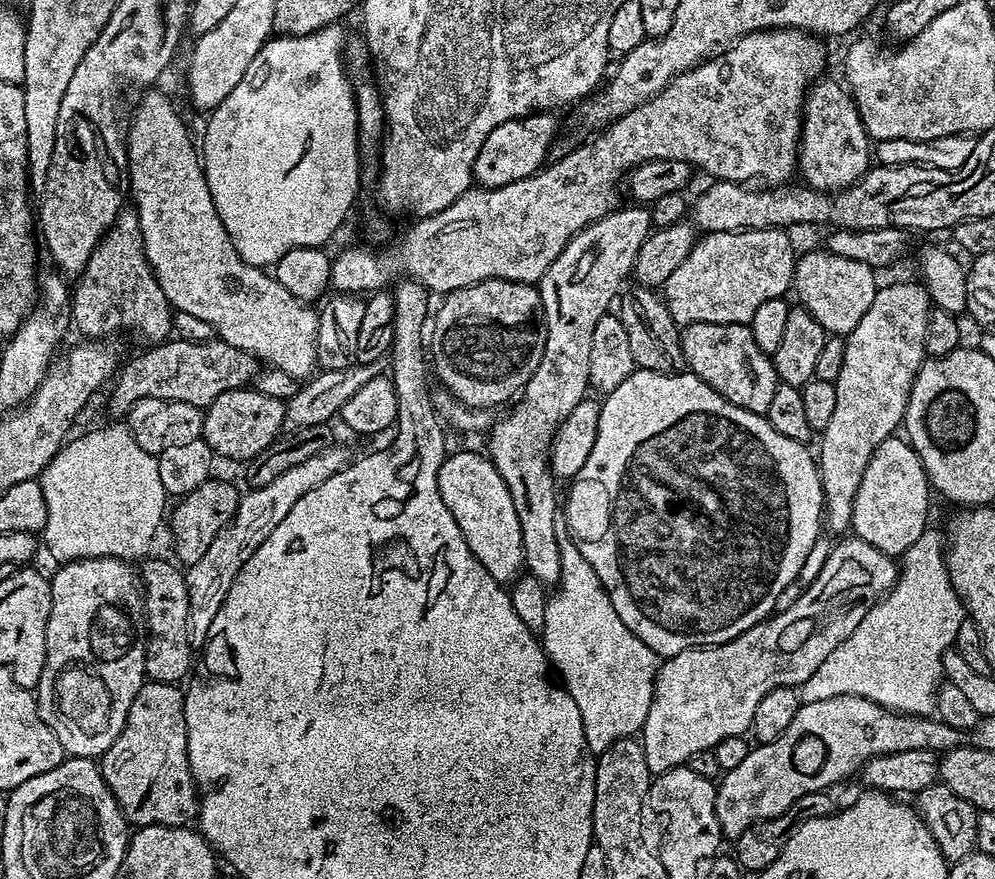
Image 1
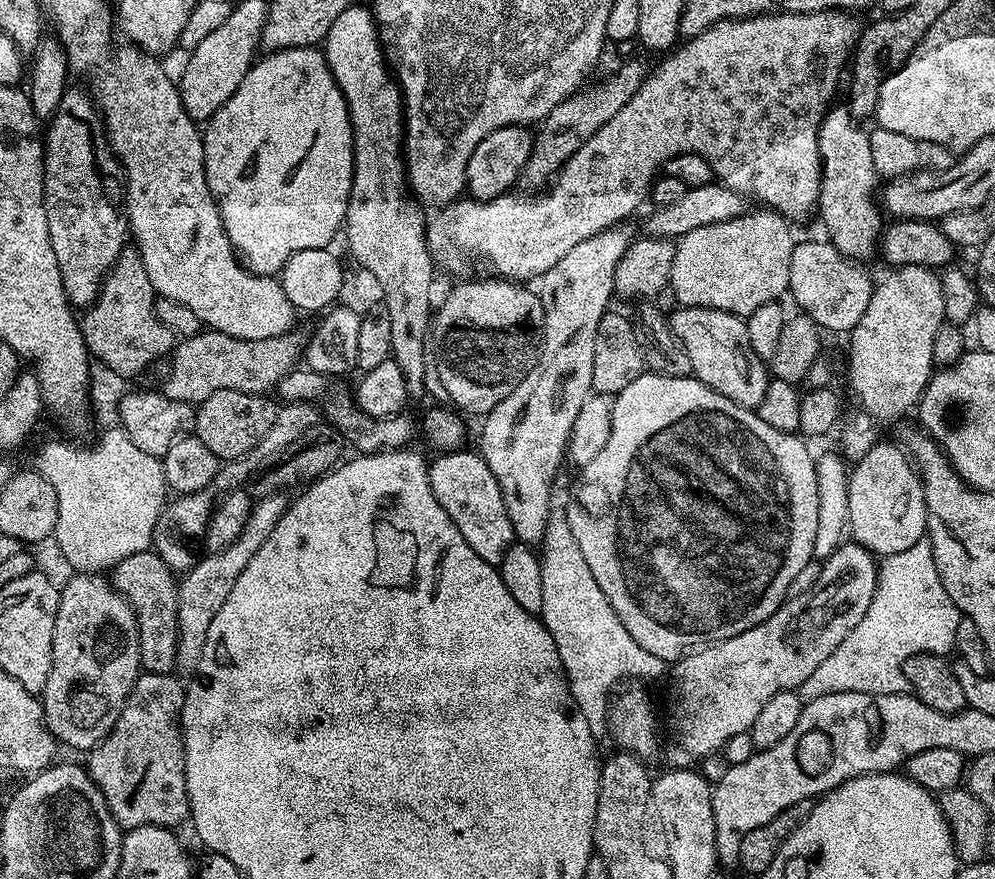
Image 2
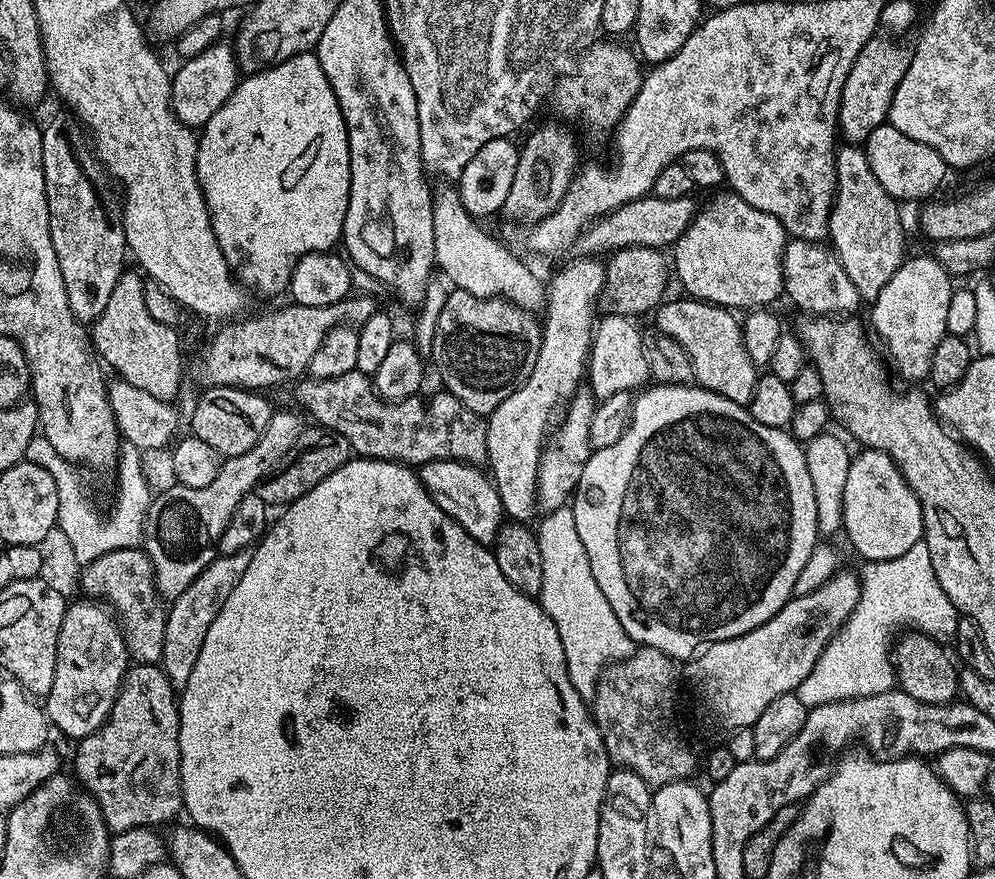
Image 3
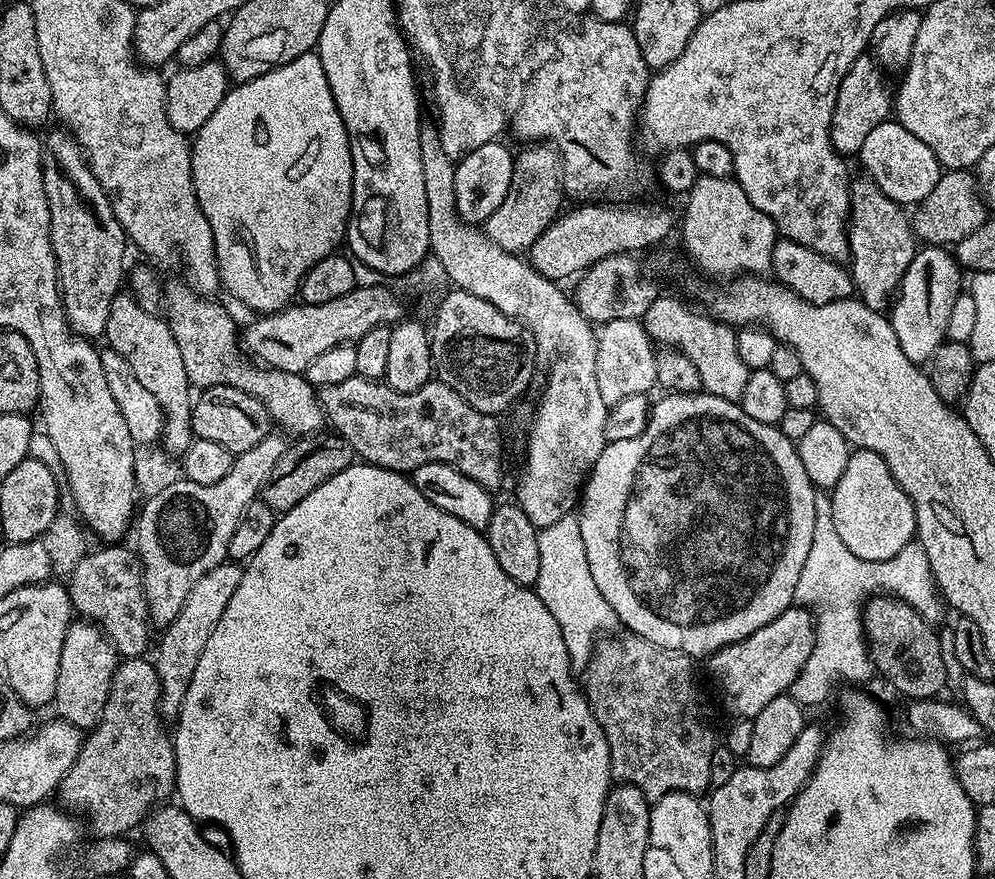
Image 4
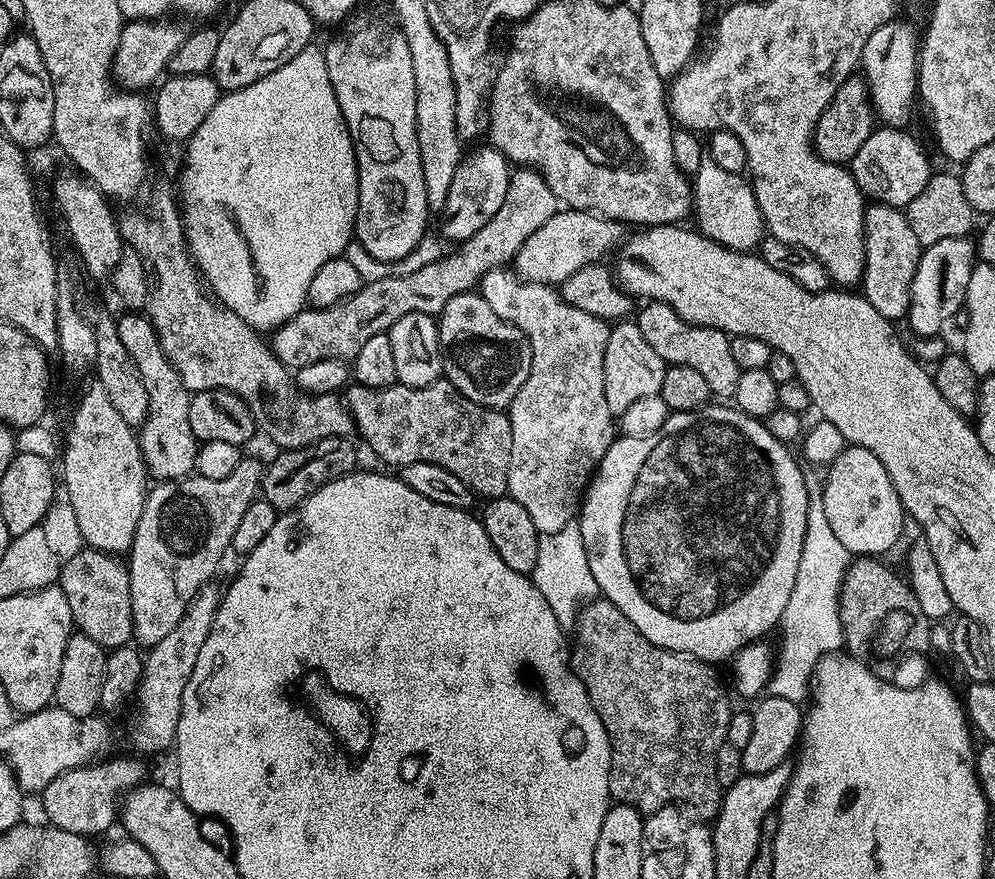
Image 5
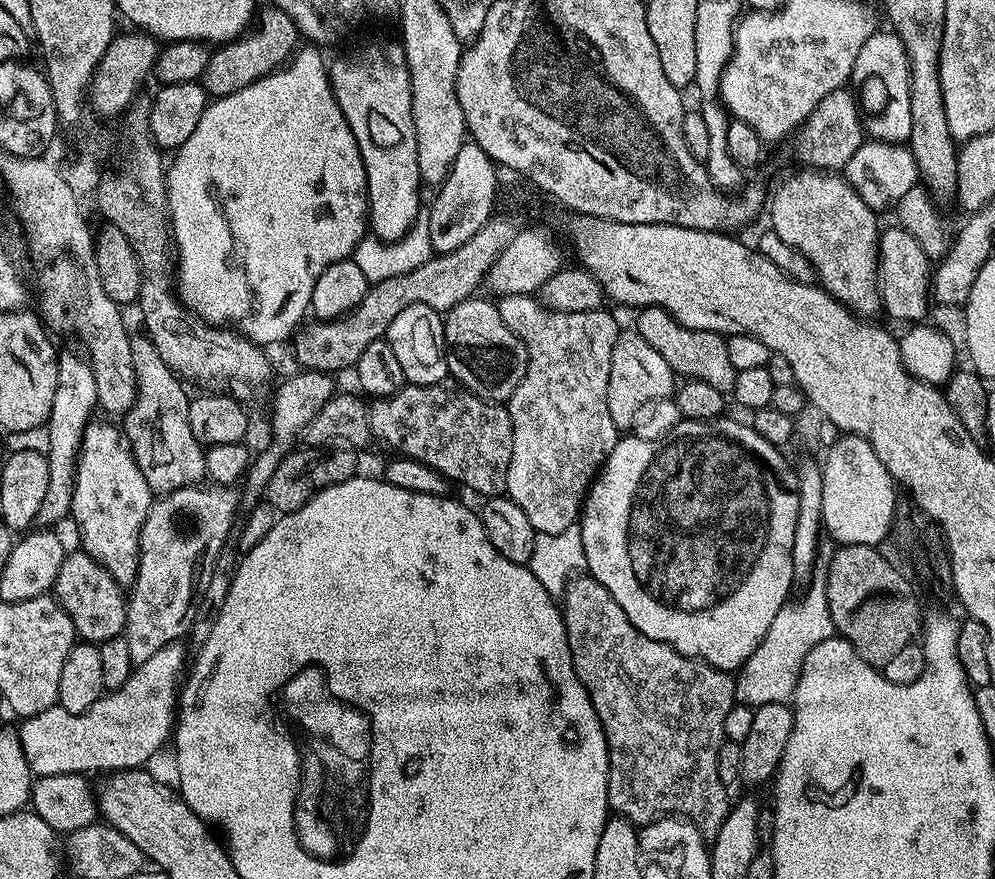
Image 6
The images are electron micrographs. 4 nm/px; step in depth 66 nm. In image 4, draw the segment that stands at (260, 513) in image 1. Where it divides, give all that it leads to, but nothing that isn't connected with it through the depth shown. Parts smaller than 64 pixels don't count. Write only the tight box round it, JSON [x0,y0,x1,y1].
[154,562,243,721]

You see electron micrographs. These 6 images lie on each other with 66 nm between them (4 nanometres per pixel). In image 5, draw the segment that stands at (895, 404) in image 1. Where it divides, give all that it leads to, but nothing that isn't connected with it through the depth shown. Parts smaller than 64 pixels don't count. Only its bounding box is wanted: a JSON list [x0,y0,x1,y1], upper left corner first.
[906,236,978,337]

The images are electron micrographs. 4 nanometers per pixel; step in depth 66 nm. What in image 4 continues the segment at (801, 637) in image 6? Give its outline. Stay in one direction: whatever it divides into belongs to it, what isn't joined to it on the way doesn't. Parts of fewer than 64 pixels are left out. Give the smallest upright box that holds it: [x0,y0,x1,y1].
[788,490,944,708]

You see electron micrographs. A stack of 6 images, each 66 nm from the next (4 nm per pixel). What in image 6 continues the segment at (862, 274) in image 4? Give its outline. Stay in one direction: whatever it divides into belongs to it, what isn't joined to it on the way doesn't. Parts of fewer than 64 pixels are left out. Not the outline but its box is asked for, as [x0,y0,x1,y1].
[880,226,933,322]

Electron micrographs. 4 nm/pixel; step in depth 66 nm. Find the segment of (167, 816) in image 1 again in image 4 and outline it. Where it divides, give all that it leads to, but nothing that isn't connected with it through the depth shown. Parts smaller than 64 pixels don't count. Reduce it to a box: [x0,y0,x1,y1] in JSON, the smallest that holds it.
[58,656,176,837]

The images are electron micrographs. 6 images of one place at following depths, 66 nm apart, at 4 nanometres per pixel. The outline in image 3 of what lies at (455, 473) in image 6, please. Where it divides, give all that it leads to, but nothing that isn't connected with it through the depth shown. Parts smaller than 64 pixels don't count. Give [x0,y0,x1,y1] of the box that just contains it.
[296,371,487,466]

